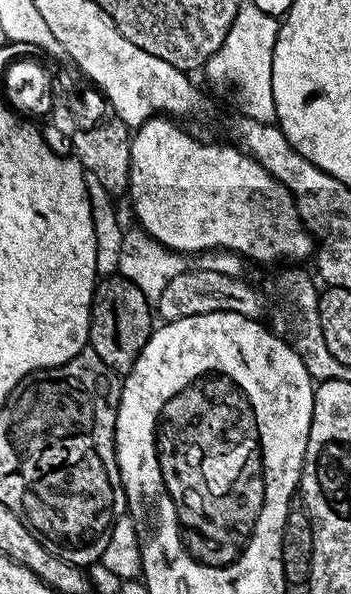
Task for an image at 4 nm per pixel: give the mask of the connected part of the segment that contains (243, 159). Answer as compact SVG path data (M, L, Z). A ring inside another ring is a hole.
M161 115L158 117L152 117L146 123L142 123L138 128L135 130L136 134L131 134L130 137L130 177L128 179L128 192L126 194L127 200L132 200L132 213L136 216L135 224L139 226L139 228L143 229L145 233L149 233L151 237L157 241L158 243L167 247L167 249L173 249L176 253L183 253L185 255L199 255L202 253L206 253L209 251L227 251L230 253L239 253L241 257L247 259L249 262L252 261L284 261L280 263L304 263L304 260L311 258L314 253L314 242L312 239L312 234L305 229L304 224L300 222L300 216L298 215L298 211L296 210L296 201L290 195L290 191L286 186L279 181L278 179L274 179L274 175L270 175L266 171L266 167L262 167L253 157L247 157L241 149L237 149L235 145L231 143L223 143L224 145L219 145L216 141L199 141L196 137L191 137L190 134L187 133L186 130L183 129L183 124L177 123L173 118L167 115Z

